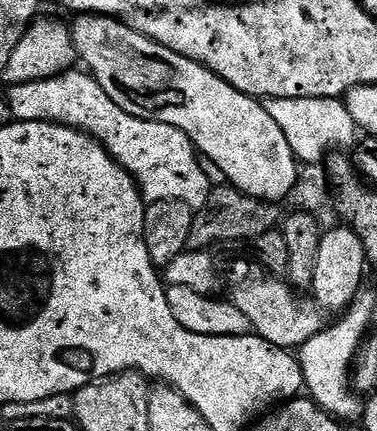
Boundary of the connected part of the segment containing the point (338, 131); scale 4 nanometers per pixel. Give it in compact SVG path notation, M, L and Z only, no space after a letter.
M269 97L263 104L266 111L270 111L274 123L278 123L278 127L282 127L282 135L286 137L286 143L290 143L297 162L323 162L326 154L333 147L348 147L344 145L350 144L349 146L351 146L357 140L358 127L343 100L335 97L323 97L322 99L274 99Z

